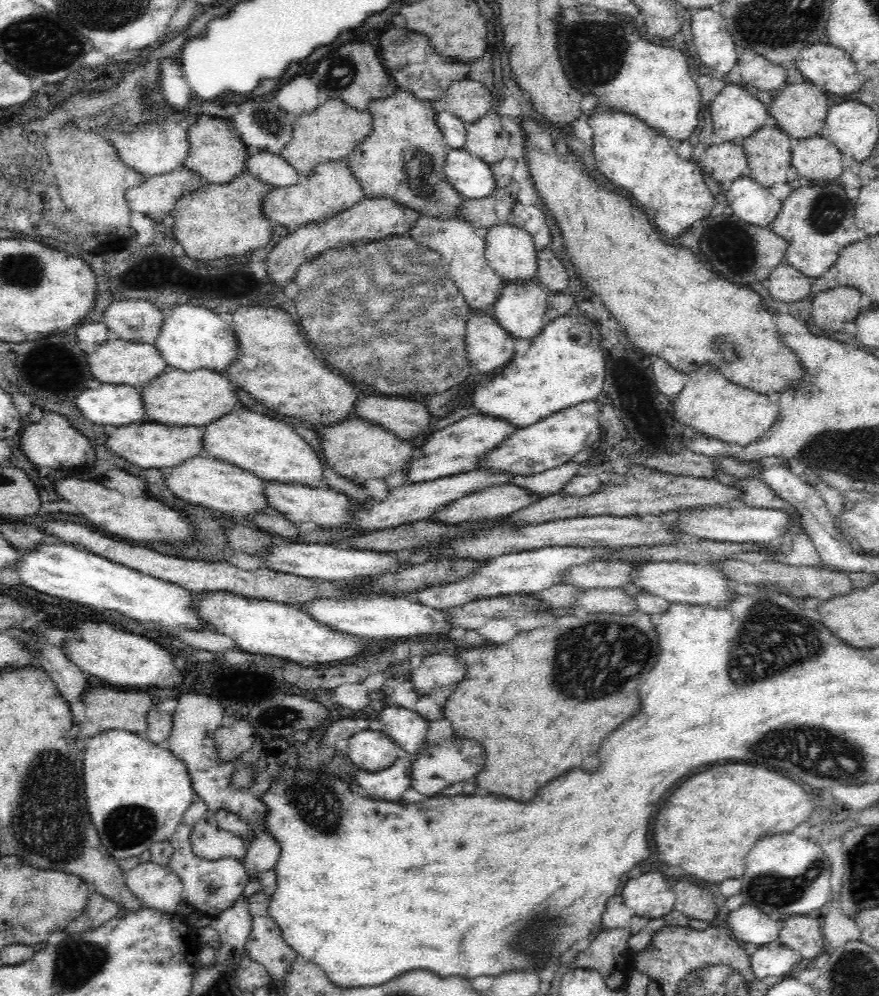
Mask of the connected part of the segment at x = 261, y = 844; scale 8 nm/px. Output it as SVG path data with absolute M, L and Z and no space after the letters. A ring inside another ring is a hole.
M267 832L260 838L255 837L249 842L244 856L245 874L261 875L274 869L280 856L279 842L276 842Z

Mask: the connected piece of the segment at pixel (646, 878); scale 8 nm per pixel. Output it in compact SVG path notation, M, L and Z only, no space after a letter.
M642 874L619 892L624 905L645 920L663 917L675 908L675 895L662 874Z

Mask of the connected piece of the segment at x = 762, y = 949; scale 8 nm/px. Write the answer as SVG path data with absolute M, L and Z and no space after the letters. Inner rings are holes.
M778 941L759 946L750 956L753 973L760 980L766 976L788 976L798 959L795 951Z

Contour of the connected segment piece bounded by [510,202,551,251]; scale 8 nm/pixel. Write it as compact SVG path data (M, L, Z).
M516 202L511 210L511 223L523 228L532 236L536 250L542 250L551 242L551 234L545 221L546 212L534 207Z

